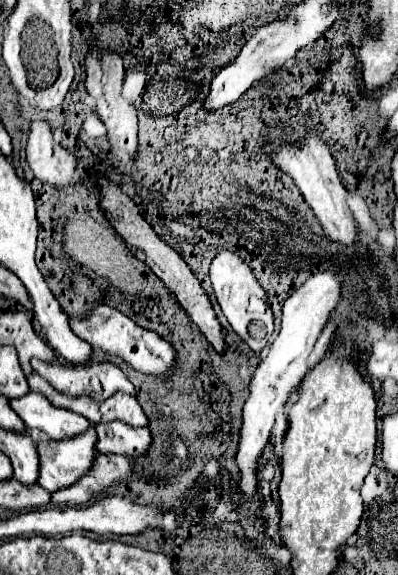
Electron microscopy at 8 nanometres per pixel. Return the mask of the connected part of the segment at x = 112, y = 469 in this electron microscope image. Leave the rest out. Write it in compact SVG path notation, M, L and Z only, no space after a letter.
M97 454L91 472L81 478L71 488L63 488L51 494L51 504L67 504L67 506L81 506L91 502L93 498L101 496L113 484L123 482L133 472L133 462L127 456L119 454Z

